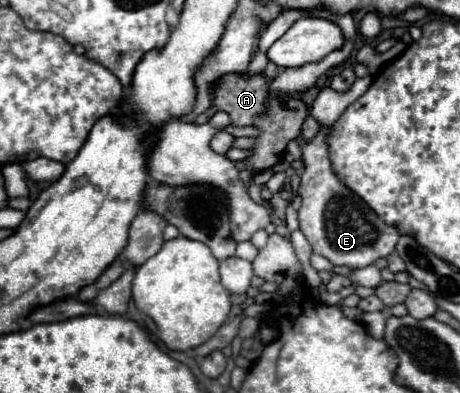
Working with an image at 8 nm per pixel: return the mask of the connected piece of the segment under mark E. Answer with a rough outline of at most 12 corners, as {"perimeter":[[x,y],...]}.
{"perimeter":[[326,137],[300,139],[300,231],[334,265],[388,257],[386,225],[334,173]]}

